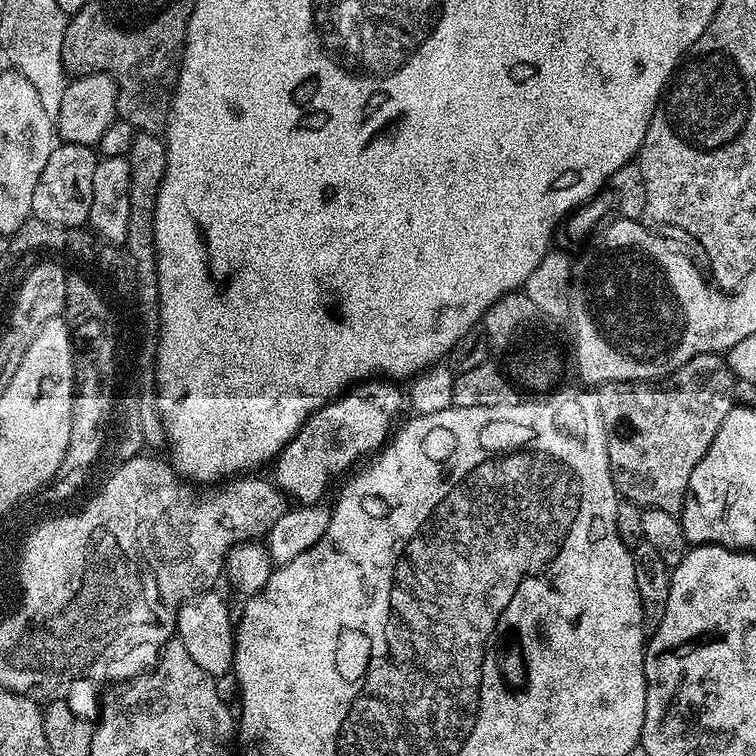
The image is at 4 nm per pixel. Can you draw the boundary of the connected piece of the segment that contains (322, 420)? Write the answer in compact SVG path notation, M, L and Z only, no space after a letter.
M387 378L366 380L337 396L331 404L324 404L313 412L276 457L275 486L296 502L315 504L323 501L332 472L350 467L363 456L371 457L389 437L394 426L392 422L399 414L400 407L406 404L405 393L396 388L399 387Z

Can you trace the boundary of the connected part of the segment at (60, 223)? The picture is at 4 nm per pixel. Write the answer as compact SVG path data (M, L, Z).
M57 143L42 170L42 178L38 178L38 186L34 186L32 216L56 228L83 229L90 218L90 202L94 202L97 159L97 153L87 144Z

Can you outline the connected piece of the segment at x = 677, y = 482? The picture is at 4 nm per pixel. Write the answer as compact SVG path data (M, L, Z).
M707 352L690 358L667 376L647 382L613 380L599 385L596 397L602 414L602 426L606 430L608 461L616 491L625 500L630 500L641 509L657 508L678 514L684 508L684 495L690 486L690 474L694 466L702 462L702 454L710 450L718 426L730 414L734 406L738 381L732 375L732 367L719 352Z

